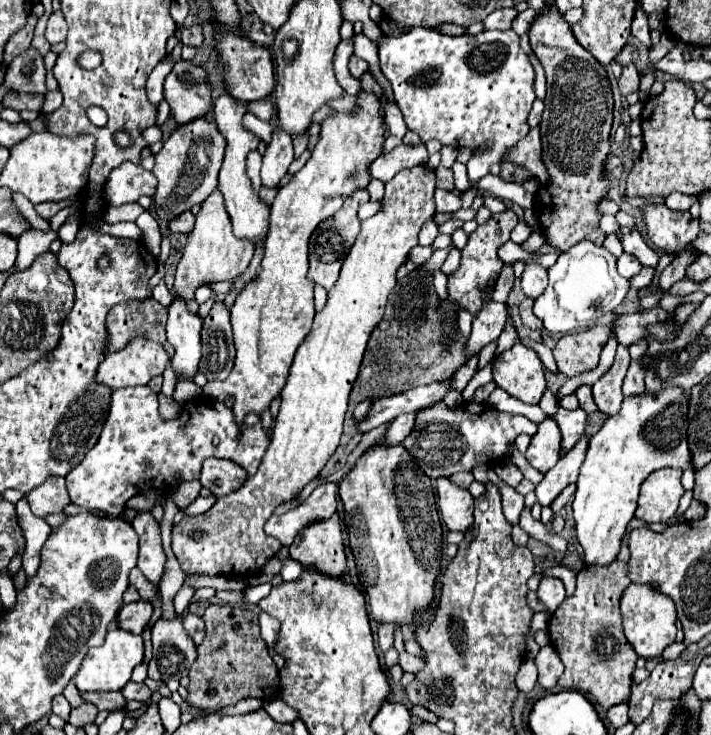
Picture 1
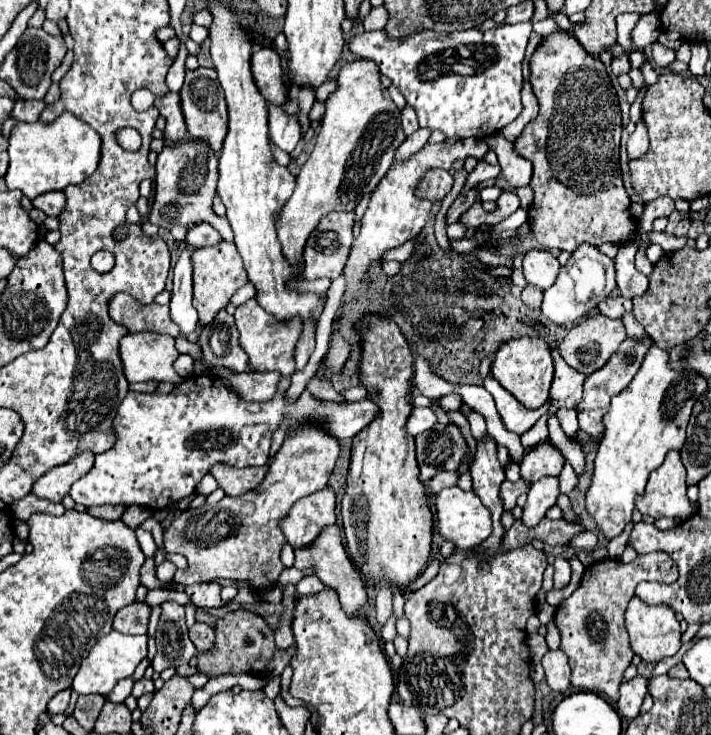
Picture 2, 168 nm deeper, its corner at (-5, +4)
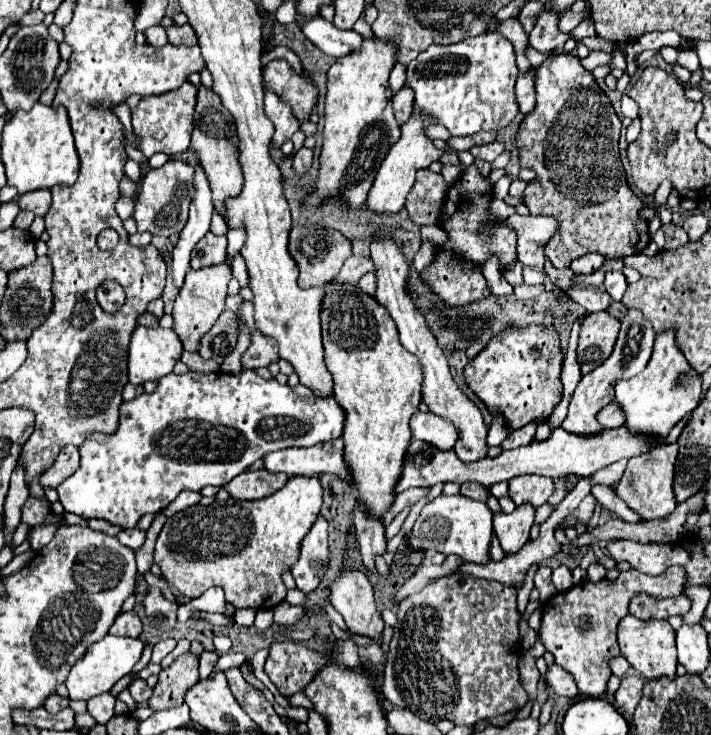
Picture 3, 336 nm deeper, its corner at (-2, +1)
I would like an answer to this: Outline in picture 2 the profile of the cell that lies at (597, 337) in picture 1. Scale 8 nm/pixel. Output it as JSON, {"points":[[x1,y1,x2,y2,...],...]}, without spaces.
{"points":[[598,313,598,315,586,317,580,323,576,323,568,331,564,341,558,345,558,351,570,367,574,367,576,371,580,371,584,375,590,375,594,371,598,371,610,359,610,355,620,347,620,343,624,339,626,339,626,329,624,329,622,321,620,319,610,319,610,317,604,317,604,315]]}

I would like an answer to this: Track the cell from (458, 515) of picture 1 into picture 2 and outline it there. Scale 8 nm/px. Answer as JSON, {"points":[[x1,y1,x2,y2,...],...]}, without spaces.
{"points":[[450,487,450,489,442,489,436,495,436,501,434,501,434,533,438,533,442,539,450,541,454,545,454,549,470,551,470,549,478,547,482,541,486,541,490,537,490,531,492,531,490,511,486,511,486,507,478,499,478,495,474,495,474,491,466,493,458,487]]}

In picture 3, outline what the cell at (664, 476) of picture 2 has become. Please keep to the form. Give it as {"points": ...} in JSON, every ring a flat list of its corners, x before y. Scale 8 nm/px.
{"points":[[663,444,651,450,651,454,633,456,627,464,623,478,617,484,615,490,617,496,645,520,657,520,673,514,677,508,677,498,673,492,675,458,677,458,677,444]]}

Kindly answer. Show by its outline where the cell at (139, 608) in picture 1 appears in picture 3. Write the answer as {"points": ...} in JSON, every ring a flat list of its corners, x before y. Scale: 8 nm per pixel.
{"points":[[121,612,121,614,115,618,109,634,113,634,113,636,139,638,141,630,143,630,143,626,141,626,141,620,139,620,139,616,137,616,135,612]]}

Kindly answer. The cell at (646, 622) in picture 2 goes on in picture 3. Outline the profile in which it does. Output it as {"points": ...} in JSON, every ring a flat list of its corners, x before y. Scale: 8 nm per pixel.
{"points":[[627,614,619,622,617,632,621,654,629,660,629,664,647,680,669,676,675,678,675,666,677,666,677,650,675,650,675,630,667,620,639,620,631,614]]}

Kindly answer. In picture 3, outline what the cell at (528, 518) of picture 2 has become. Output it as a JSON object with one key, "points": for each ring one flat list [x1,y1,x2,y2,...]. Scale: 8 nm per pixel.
{"points":[[531,504,517,506,509,516,507,514,493,516,493,530,499,536,505,554,515,554,529,540,529,530,533,522,535,508]]}

